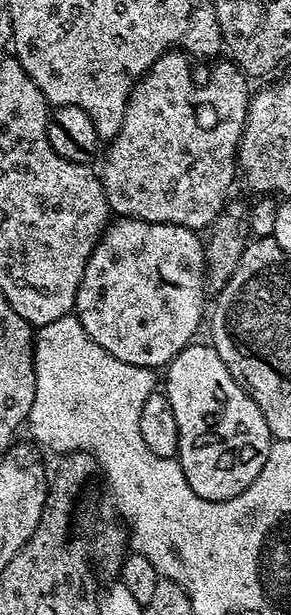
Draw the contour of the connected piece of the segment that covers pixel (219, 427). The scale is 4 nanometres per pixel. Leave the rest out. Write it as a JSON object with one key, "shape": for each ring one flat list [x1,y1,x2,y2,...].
{"shape":[[190,343,175,359,170,361,164,370,163,392,171,403,171,411,175,411,175,423,179,423,179,447,177,452,181,470,195,495,208,501,226,501,251,487,263,471,263,463,269,458,271,434,267,427,267,419,263,419,263,411,243,392,239,383,227,371,223,359,214,351,212,344,197,345]]}

